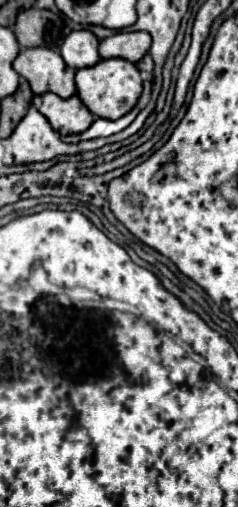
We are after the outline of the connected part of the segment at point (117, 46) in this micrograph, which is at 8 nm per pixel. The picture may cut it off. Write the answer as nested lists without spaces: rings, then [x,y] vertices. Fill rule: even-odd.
[[[118,32],[100,42],[100,56],[138,62],[148,52],[150,42],[148,32]]]

